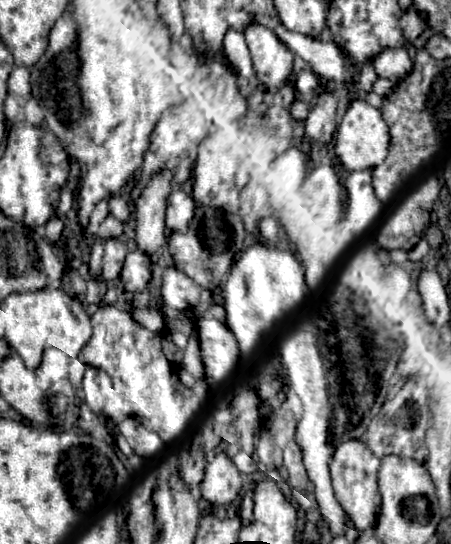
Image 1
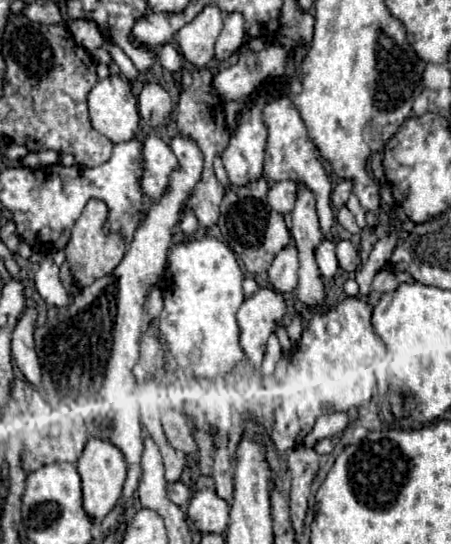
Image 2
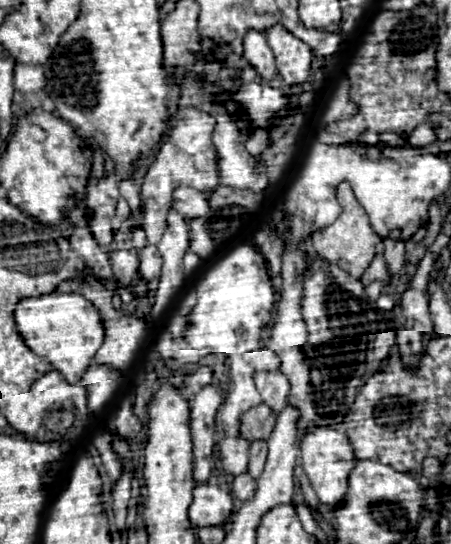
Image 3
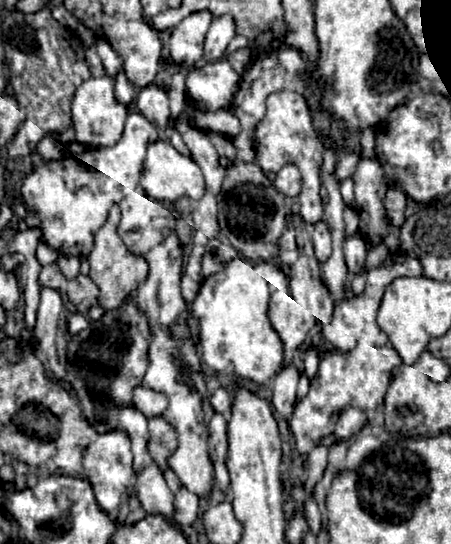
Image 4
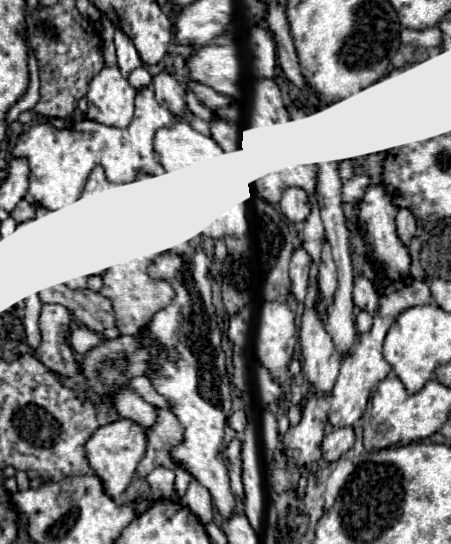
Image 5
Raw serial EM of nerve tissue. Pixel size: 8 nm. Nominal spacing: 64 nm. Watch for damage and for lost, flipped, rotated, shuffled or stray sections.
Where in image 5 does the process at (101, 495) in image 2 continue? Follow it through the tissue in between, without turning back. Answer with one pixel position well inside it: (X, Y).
(115, 448)

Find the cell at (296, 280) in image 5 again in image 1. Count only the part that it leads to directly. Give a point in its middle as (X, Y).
(179, 290)

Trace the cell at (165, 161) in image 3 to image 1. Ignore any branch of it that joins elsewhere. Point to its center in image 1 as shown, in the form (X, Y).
(174, 140)

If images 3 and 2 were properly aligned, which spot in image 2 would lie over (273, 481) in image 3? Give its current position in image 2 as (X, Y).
(153, 486)

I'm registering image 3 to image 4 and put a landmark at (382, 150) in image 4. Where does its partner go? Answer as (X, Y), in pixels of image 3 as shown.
(85, 164)

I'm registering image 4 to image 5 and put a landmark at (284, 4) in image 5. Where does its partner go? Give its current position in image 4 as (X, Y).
(319, 21)

